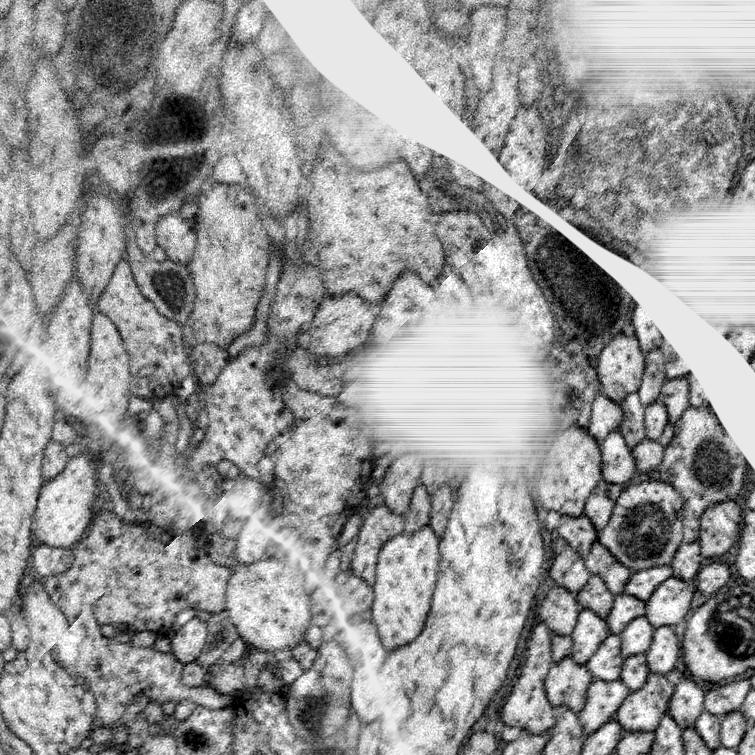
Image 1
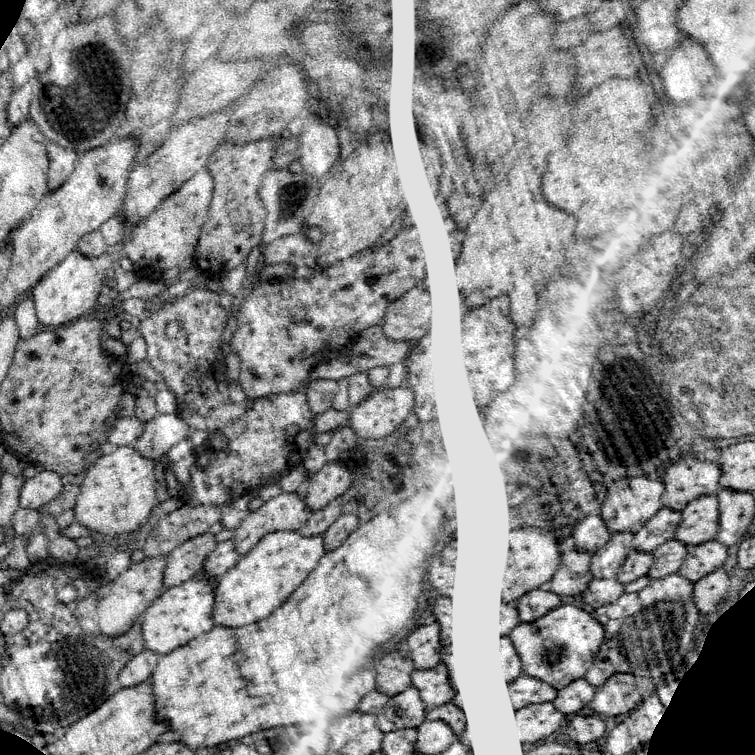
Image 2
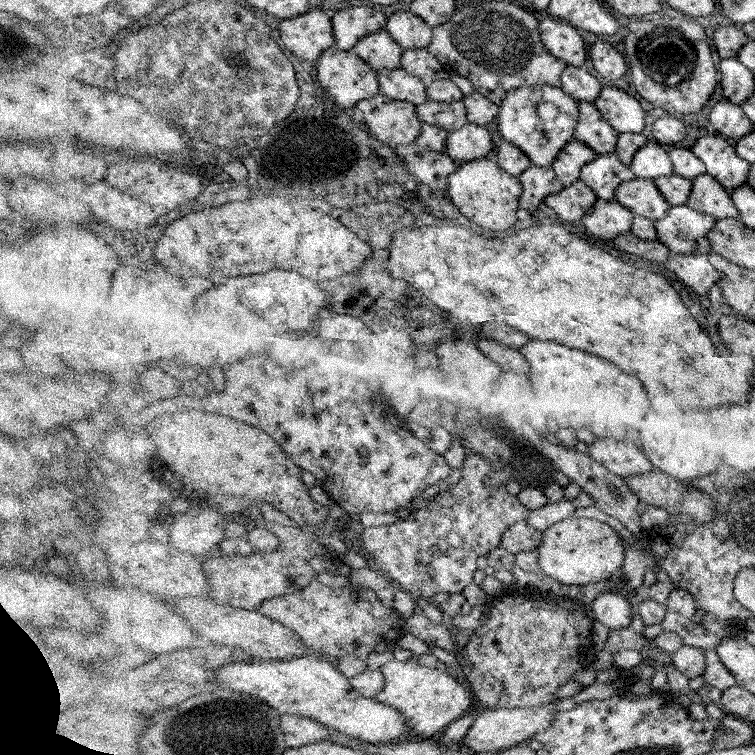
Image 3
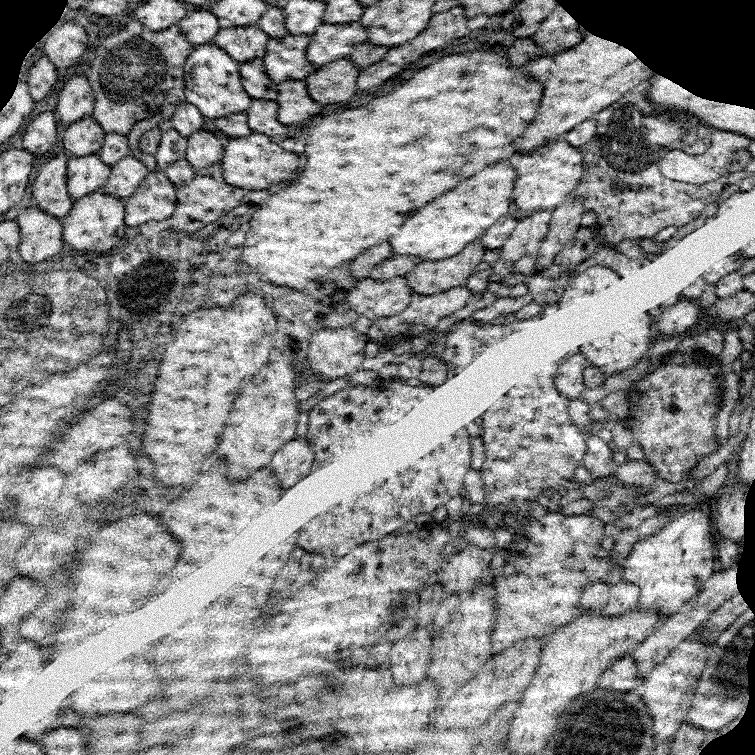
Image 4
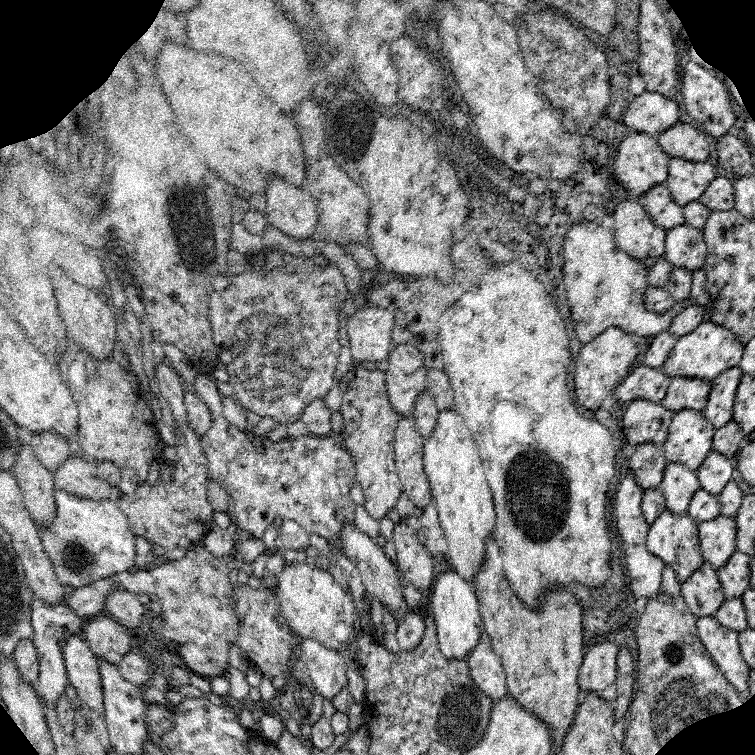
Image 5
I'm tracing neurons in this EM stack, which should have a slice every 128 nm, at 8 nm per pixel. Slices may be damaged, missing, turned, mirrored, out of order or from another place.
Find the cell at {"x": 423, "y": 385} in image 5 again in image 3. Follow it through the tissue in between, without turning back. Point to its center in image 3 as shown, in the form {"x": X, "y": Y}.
{"x": 463, "y": 361}

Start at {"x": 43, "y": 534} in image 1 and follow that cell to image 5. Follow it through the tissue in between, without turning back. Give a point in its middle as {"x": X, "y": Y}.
{"x": 88, "y": 543}

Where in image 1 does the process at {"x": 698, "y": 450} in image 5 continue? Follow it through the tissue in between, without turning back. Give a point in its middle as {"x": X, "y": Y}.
{"x": 595, "y": 597}

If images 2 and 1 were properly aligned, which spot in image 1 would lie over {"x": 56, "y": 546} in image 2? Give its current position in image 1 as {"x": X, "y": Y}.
{"x": 247, "y": 668}

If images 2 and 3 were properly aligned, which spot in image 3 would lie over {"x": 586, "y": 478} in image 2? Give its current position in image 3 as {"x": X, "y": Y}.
{"x": 385, "y": 174}

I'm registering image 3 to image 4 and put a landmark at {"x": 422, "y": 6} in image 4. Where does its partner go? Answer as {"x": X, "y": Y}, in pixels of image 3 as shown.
{"x": 702, "y": 242}

